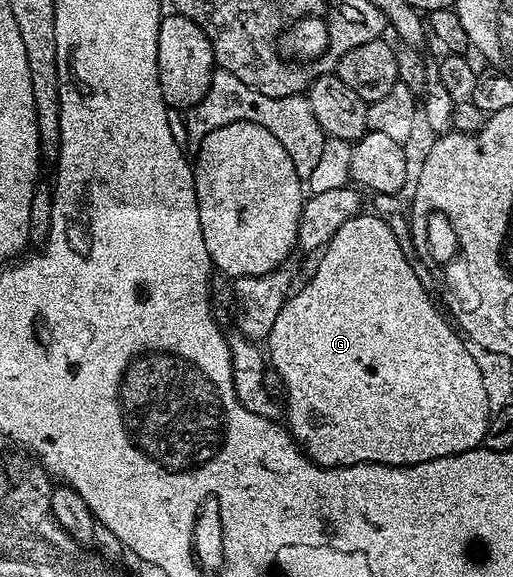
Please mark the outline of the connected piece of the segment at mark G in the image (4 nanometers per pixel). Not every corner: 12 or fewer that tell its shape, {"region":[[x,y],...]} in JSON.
{"region":[[348,219],[264,342],[326,468],[479,448],[459,330]]}

